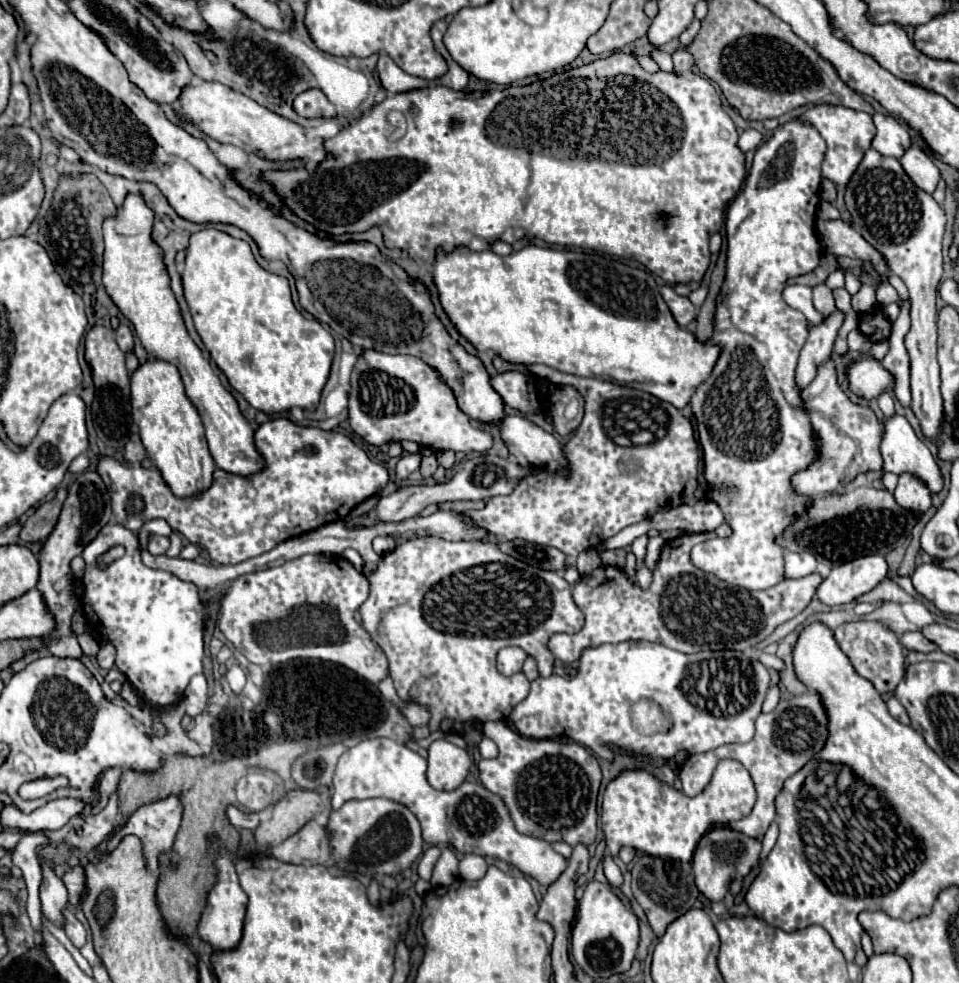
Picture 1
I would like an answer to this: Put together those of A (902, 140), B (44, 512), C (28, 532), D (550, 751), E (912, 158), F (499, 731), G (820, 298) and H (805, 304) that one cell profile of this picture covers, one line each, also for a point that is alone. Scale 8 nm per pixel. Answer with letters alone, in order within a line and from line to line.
A
B C
D F
E
G
H

